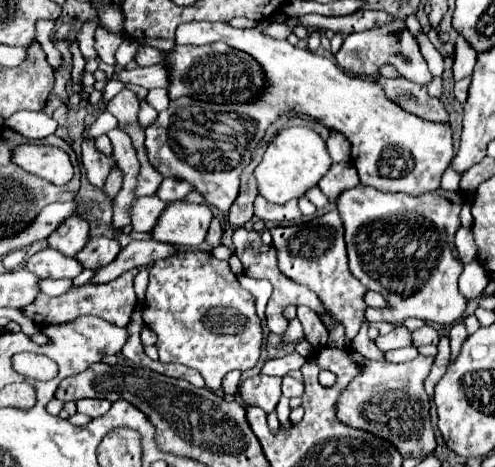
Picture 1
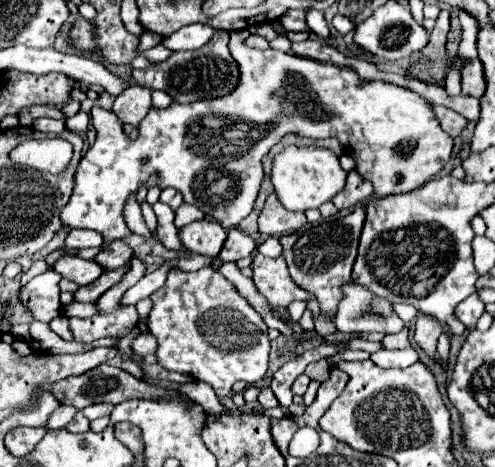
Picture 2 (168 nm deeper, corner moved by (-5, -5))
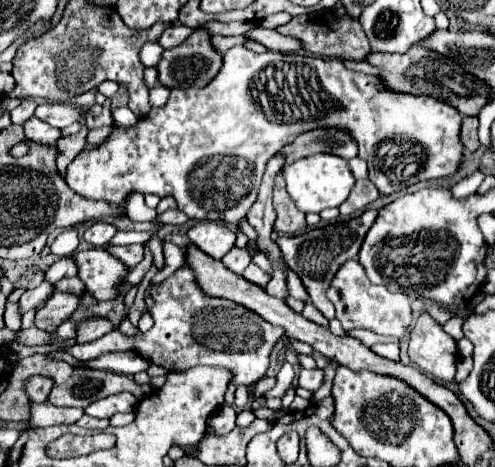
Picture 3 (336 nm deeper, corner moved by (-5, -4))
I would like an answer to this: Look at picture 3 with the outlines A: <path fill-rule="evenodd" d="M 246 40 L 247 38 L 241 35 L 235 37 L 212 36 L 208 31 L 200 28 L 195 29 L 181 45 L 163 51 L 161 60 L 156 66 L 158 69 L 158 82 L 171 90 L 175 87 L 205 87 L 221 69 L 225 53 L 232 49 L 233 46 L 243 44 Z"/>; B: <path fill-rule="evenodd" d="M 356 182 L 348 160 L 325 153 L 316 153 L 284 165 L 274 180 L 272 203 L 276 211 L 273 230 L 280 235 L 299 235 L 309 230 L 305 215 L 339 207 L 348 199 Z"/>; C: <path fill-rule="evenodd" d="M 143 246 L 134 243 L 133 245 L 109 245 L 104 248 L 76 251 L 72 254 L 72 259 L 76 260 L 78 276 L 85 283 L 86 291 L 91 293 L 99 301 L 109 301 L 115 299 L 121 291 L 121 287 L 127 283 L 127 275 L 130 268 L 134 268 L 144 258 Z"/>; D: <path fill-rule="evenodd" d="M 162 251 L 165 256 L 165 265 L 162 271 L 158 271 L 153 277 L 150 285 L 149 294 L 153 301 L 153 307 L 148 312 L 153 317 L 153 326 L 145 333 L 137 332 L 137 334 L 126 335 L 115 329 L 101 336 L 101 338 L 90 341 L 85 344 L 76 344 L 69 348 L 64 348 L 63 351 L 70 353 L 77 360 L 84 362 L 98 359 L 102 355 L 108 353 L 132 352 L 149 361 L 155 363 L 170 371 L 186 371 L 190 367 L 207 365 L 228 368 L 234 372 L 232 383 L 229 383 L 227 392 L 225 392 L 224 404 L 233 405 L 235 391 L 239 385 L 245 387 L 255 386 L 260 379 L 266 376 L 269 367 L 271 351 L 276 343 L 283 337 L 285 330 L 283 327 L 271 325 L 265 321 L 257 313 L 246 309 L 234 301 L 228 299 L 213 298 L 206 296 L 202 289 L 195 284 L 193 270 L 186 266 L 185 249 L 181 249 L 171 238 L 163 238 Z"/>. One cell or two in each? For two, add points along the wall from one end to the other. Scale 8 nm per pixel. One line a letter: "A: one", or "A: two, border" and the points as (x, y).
A: two, border (211, 35), (209, 42), (223, 56)
B: two, border (282, 172), (281, 177), (285, 184), (286, 192), (294, 204), (306, 213)
C: two, border (105, 248), (118, 258), (130, 267)
D: two, border (185, 266), (180, 266), (163, 280), (151, 286)

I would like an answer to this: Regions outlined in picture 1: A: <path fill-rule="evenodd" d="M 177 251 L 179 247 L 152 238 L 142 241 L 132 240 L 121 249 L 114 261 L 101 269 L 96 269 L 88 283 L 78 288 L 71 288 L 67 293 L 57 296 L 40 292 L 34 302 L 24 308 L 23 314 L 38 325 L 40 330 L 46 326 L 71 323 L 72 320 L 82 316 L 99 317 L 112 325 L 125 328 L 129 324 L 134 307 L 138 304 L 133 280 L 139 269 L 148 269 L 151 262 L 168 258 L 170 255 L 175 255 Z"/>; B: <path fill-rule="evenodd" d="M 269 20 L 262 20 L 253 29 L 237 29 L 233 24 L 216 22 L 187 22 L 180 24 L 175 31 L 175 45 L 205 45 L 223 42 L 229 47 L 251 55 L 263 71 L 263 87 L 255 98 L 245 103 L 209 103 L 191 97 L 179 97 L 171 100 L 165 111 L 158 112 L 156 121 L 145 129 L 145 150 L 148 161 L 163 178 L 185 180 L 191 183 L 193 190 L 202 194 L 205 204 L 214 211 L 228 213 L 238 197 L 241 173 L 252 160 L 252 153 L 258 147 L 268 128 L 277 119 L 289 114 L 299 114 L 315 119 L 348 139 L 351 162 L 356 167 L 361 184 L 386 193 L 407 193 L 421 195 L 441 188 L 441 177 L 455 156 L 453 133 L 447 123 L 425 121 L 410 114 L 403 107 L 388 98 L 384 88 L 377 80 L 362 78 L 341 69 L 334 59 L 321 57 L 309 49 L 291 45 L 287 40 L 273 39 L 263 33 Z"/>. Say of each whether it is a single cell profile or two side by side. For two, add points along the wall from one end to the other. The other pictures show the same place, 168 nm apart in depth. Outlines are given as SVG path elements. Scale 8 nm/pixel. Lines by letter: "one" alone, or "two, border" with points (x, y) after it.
A: two, border (138, 269), (129, 269), (107, 282), (89, 283)
B: one

